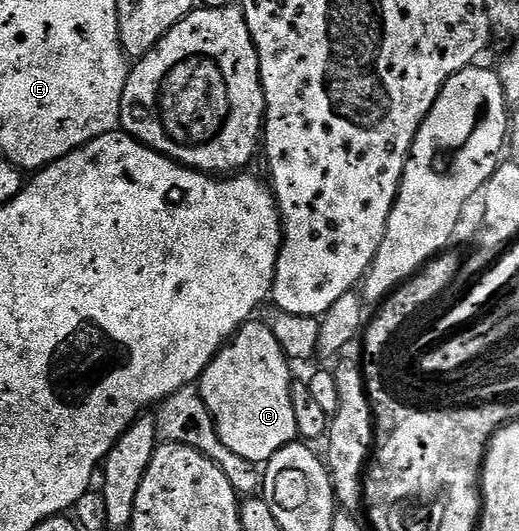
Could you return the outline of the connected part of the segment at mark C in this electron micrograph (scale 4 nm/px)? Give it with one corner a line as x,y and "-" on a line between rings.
247,321
234,338
204,369
201,392
208,412
215,419
220,441
239,457
265,465
280,449
299,438
296,413
292,413
291,360
280,349
265,322

